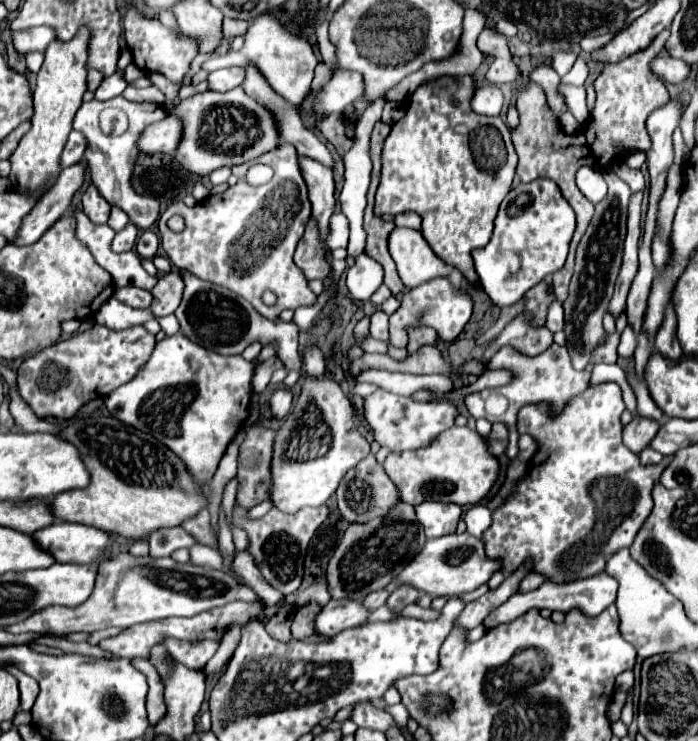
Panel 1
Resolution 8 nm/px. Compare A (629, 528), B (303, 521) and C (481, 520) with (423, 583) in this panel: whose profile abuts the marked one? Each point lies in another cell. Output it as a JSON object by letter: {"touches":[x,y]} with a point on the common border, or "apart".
{"A":{"touches":[490,556]},"B":"apart","C":{"touches":[472,534]}}

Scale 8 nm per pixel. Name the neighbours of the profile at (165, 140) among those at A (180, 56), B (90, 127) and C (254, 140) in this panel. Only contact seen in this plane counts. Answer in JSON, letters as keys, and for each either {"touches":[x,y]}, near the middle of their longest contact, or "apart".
{"A":"apart","B":{"touches":[143,131]},"C":{"touches":[181,130]}}

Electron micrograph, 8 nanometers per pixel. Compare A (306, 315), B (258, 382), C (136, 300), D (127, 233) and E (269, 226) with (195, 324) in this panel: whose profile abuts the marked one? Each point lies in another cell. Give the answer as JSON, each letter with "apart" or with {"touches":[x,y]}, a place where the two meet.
{"A":{"touches":[296,325]},"B":{"touches":[280,361]},"C":"apart","D":"apart","E":{"touches":[231,290]}}

